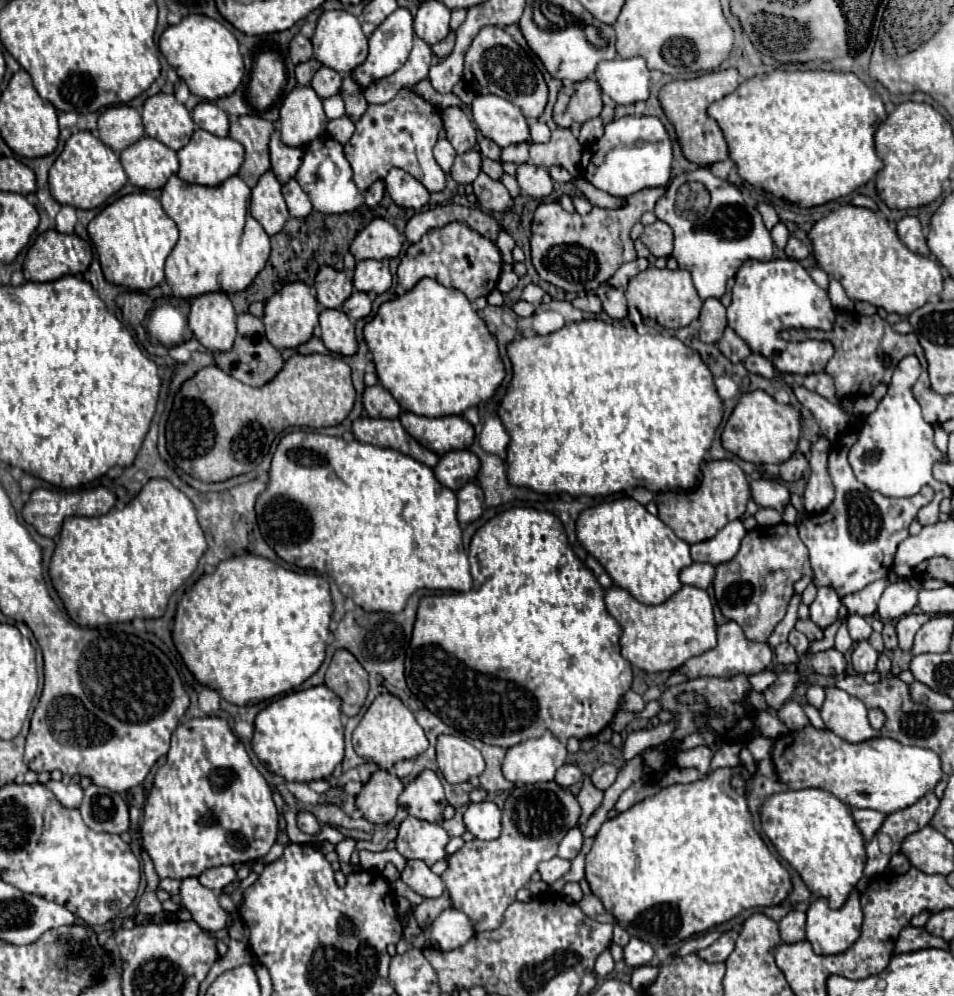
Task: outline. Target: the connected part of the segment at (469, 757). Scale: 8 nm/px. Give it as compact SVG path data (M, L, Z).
M440 734L436 738L436 760L440 772L450 784L468 782L470 776L480 776L484 772L480 750L458 736Z

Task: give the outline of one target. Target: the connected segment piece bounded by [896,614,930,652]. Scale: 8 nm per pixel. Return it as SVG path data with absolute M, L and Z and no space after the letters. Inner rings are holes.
M906 614L898 620L896 624L896 632L898 632L898 644L904 652L910 652L912 648L912 640L914 640L914 634L918 632L918 628L928 622L930 616L928 614Z

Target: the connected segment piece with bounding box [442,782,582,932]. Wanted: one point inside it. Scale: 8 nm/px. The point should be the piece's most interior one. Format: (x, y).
(482, 878)

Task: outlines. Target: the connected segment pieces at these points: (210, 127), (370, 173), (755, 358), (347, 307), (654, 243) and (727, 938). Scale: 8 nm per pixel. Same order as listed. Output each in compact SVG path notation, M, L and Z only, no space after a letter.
M200 102L194 110L192 110L192 120L198 128L216 134L216 136L228 136L228 116L222 108L218 108L214 102Z
M400 90L394 100L386 104L370 104L362 118L356 122L356 132L344 146L346 158L354 170L354 182L366 190L372 182L386 178L390 168L402 168L420 180L428 192L442 192L446 188L446 174L440 170L432 156L432 148L442 130L440 110L426 102L412 90Z
M750 354L746 360L744 360L744 366L748 372L752 374L760 374L764 378L772 378L776 374L776 368L760 354Z
M356 290L356 292L352 292L352 298L348 298L348 302L344 302L342 310L346 312L348 318L360 320L360 318L364 318L364 316L370 314L372 302L370 302L368 294L360 294L360 292Z
M656 220L654 224L646 226L640 240L646 244L646 248L656 258L658 256L670 256L672 254L672 242L674 242L672 228L666 222L662 222L662 220Z
M734 930L724 932L712 946L700 950L698 956L700 956L702 960L706 960L706 962L726 962L726 958L728 958L728 956L732 954L732 950L734 950L736 936L738 936L738 932L734 932Z

